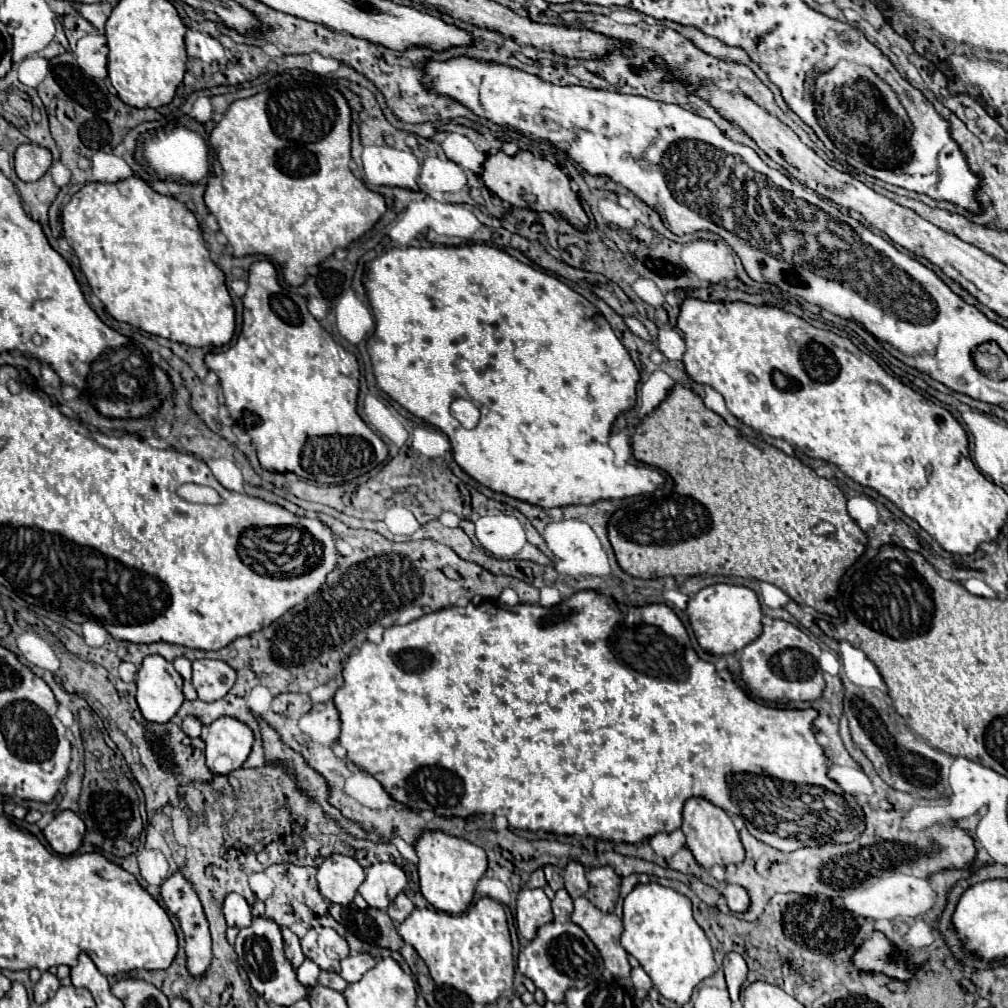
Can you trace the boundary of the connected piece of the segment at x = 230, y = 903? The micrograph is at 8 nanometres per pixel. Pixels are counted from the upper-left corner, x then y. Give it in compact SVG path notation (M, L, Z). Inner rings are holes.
M228 893L226 895L222 911L224 911L228 927L242 929L242 927L248 927L250 921L252 921L252 911L250 911L246 899L238 893Z

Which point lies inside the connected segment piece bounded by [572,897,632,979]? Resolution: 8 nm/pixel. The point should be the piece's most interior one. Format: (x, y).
(604, 929)

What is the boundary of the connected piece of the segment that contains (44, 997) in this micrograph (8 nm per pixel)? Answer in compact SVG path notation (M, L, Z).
M44 971L40 981L34 985L34 1001L36 1001L36 1005L46 1003L58 991L58 987L60 987L58 977L52 971Z

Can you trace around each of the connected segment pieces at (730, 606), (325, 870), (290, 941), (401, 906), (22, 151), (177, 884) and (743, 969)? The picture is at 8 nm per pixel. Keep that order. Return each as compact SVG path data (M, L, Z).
M718 583L700 589L694 597L690 597L686 613L700 647L712 655L736 653L752 643L762 631L762 609L758 595L752 589L740 585Z
M336 853L318 867L316 879L318 889L326 901L348 905L364 881L364 869L354 857Z
M288 927L281 929L281 933L282 937L284 937L284 953L286 953L286 959L292 963L292 969L296 971L302 965L302 961L304 961L304 955L300 951L300 941L298 941L298 937Z
M400 893L400 895L388 905L386 913L388 913L388 917L390 917L394 923L402 923L402 921L412 913L412 909L414 909L412 901L410 901L404 893Z
M24 143L14 153L16 173L22 181L38 181L52 163L52 153L36 143Z
M174 873L172 877L168 877L162 885L162 899L166 901L168 909L174 913L174 917L180 921L184 937L186 937L186 955L188 955L188 969L194 977L202 977L204 971L210 965L212 953L210 953L210 931L208 931L208 921L204 917L200 899L196 897L192 885L188 879L184 879L180 873Z
M728 953L724 957L724 973L726 973L726 983L728 983L730 999L738 1001L740 987L742 987L744 979L746 979L746 973L748 973L746 961L742 959L740 953Z

